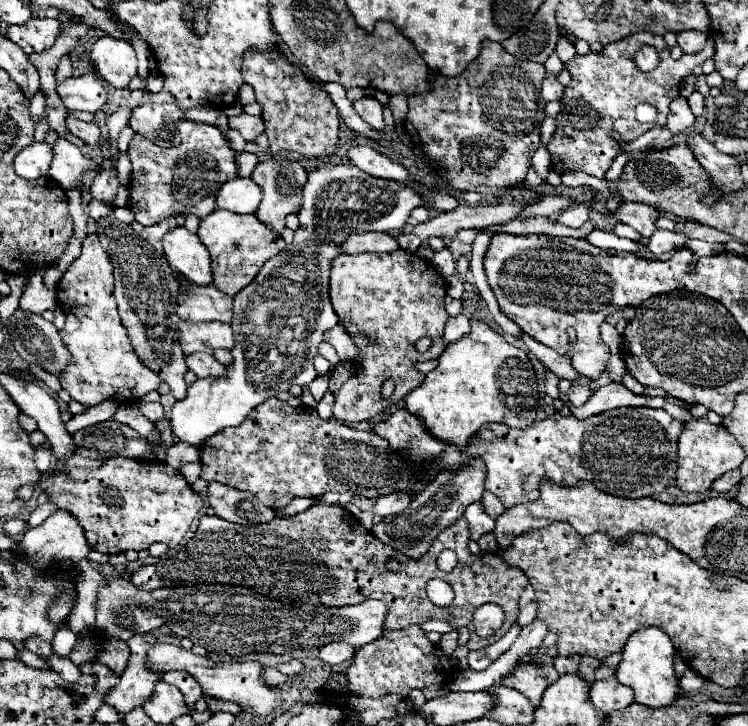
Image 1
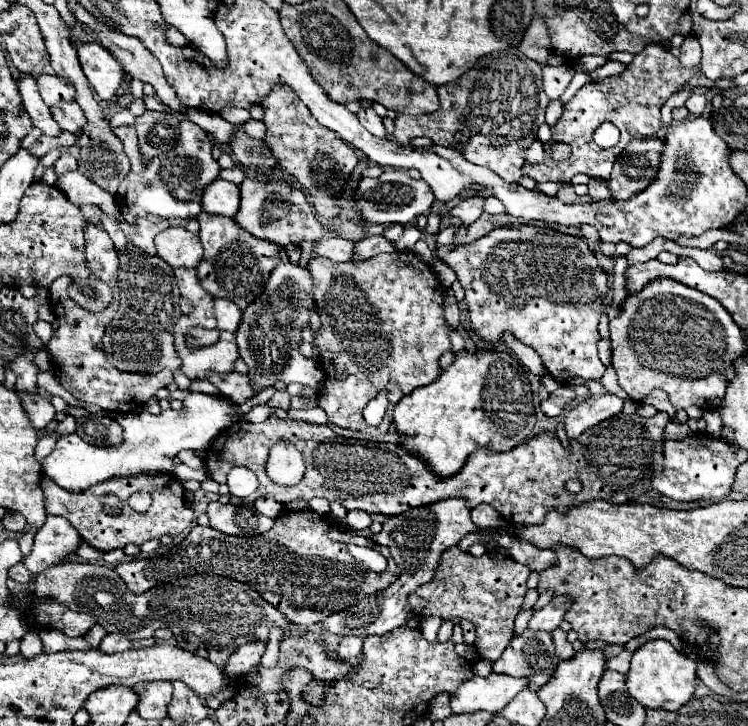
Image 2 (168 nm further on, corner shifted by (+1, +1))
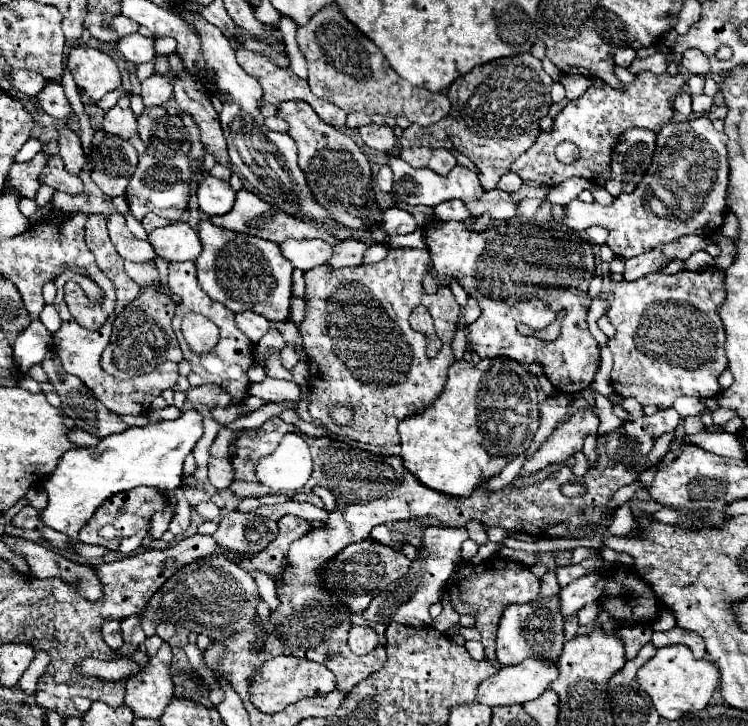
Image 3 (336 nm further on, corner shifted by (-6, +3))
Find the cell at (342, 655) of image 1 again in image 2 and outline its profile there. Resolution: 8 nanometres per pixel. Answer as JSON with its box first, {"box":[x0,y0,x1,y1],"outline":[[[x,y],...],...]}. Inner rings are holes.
{"box":[338,636,362,660],"outline":[[[344,636],[344,640],[338,646],[338,656],[344,660],[352,660],[362,652],[362,638],[358,636]]]}

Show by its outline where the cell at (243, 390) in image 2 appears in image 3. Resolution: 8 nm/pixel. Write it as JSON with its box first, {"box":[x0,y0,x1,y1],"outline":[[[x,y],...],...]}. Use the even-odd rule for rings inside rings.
{"box":[247,378,299,400],"outline":[[[265,378],[263,382],[251,382],[247,388],[247,396],[257,396],[261,400],[299,400],[299,386],[289,380],[277,380],[277,378]]]}

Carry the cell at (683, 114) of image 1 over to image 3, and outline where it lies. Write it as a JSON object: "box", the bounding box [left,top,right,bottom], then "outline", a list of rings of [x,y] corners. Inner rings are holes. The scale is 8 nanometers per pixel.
{"box":[675,94,693,116],"outline":[[[679,94],[677,98],[675,98],[675,110],[677,112],[681,112],[681,114],[685,114],[685,116],[689,116],[693,110],[691,110],[691,96],[689,94]]]}

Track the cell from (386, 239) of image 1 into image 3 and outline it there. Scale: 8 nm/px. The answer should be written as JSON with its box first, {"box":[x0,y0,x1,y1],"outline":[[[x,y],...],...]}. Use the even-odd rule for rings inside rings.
{"box":[281,240,333,272],"outline":[[[285,240],[285,244],[281,244],[281,252],[285,252],[285,258],[289,258],[291,264],[303,272],[319,264],[327,264],[333,256],[333,248],[323,240]]]}

